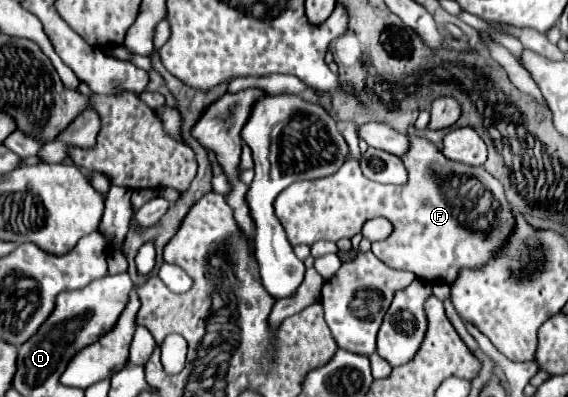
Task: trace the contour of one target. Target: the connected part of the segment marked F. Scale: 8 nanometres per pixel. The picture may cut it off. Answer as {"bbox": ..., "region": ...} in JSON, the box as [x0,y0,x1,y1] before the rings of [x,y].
{"bbox":[275,134,515,282],"region":[[[409,134],[409,140],[411,140],[411,152],[407,152],[407,156],[401,156],[409,172],[409,180],[405,186],[385,186],[367,180],[361,174],[359,162],[353,156],[349,156],[343,168],[339,168],[335,176],[329,176],[327,180],[295,182],[289,188],[285,188],[275,198],[275,216],[281,222],[289,244],[311,246],[317,240],[337,242],[341,238],[353,238],[367,220],[383,216],[393,224],[393,232],[387,240],[375,242],[375,254],[391,268],[409,270],[419,280],[425,282],[435,282],[435,280],[453,282],[457,280],[461,268],[477,270],[489,264],[497,256],[497,252],[503,246],[507,246],[511,234],[515,232],[515,218],[511,214],[511,204],[505,200],[501,182],[497,182],[483,166],[465,166],[465,164],[447,162],[439,146],[431,144],[425,138],[417,138]]]}

